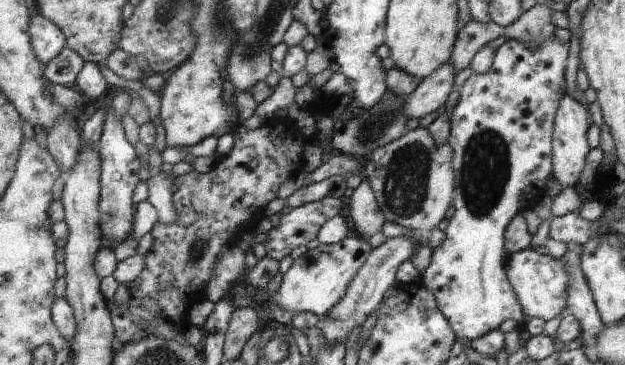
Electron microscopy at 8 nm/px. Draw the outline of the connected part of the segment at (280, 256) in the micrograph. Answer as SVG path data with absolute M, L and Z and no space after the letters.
M324 197L322 200L317 200L314 203L307 203L305 206L298 209L289 210L282 214L281 224L277 228L273 228L269 233L269 240L265 246L267 248L267 256L282 262L284 258L288 258L298 246L310 244L312 240L319 239L322 228L330 220L336 219L340 212L343 212L344 202L337 197Z

